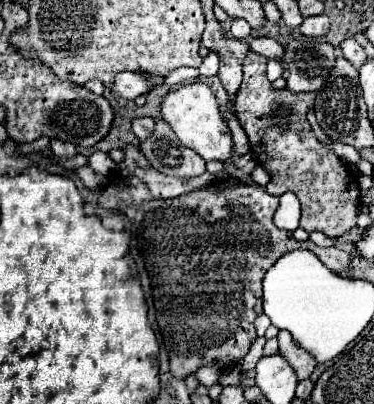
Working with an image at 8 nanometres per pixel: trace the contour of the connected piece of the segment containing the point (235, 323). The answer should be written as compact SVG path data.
M114 174L100 190L98 204L106 210L118 210L126 214L128 222L140 232L138 252L150 278L156 322L164 338L170 370L174 376L184 378L194 374L196 368L204 364L218 364L220 368L232 366L246 356L250 344L256 338L252 322L262 312L262 278L282 254L304 248L312 250L334 272L342 272L350 266L350 256L346 252L334 246L318 248L310 240L296 242L286 230L276 228L272 216L278 208L278 202L280 198L268 194L264 188L242 180L230 180L228 174L220 174L214 186L198 188L170 200L152 198L148 188L136 176L124 178Z

